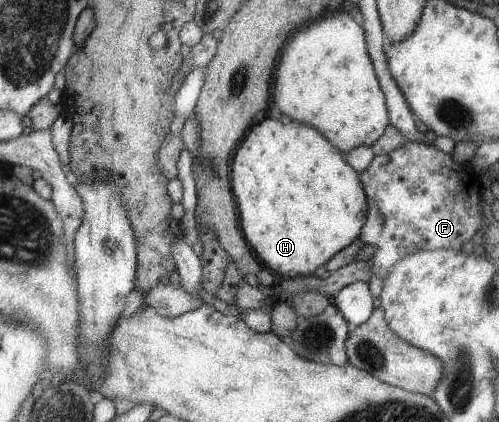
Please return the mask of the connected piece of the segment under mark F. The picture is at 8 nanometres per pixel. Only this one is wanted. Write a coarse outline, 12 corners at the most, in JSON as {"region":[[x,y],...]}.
{"region":[[406,141],[360,172],[372,276],[460,246],[482,223],[480,176]]}

